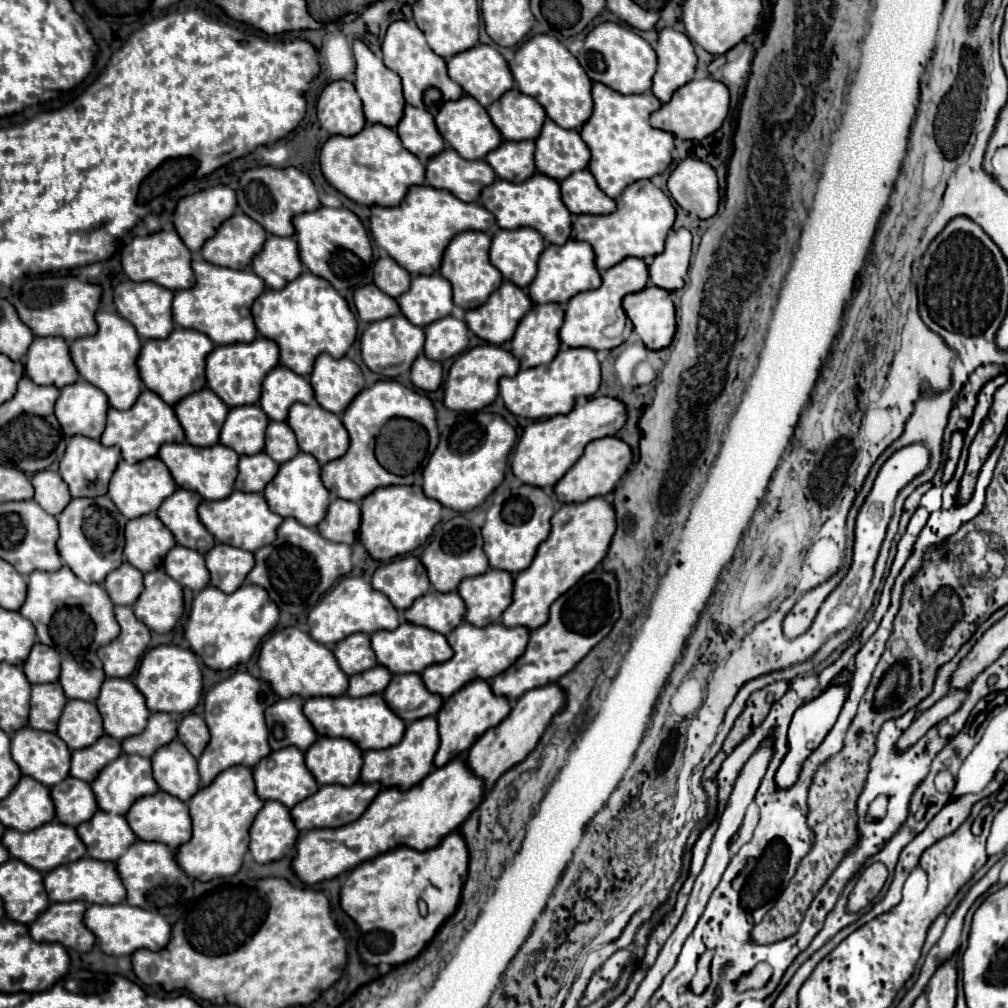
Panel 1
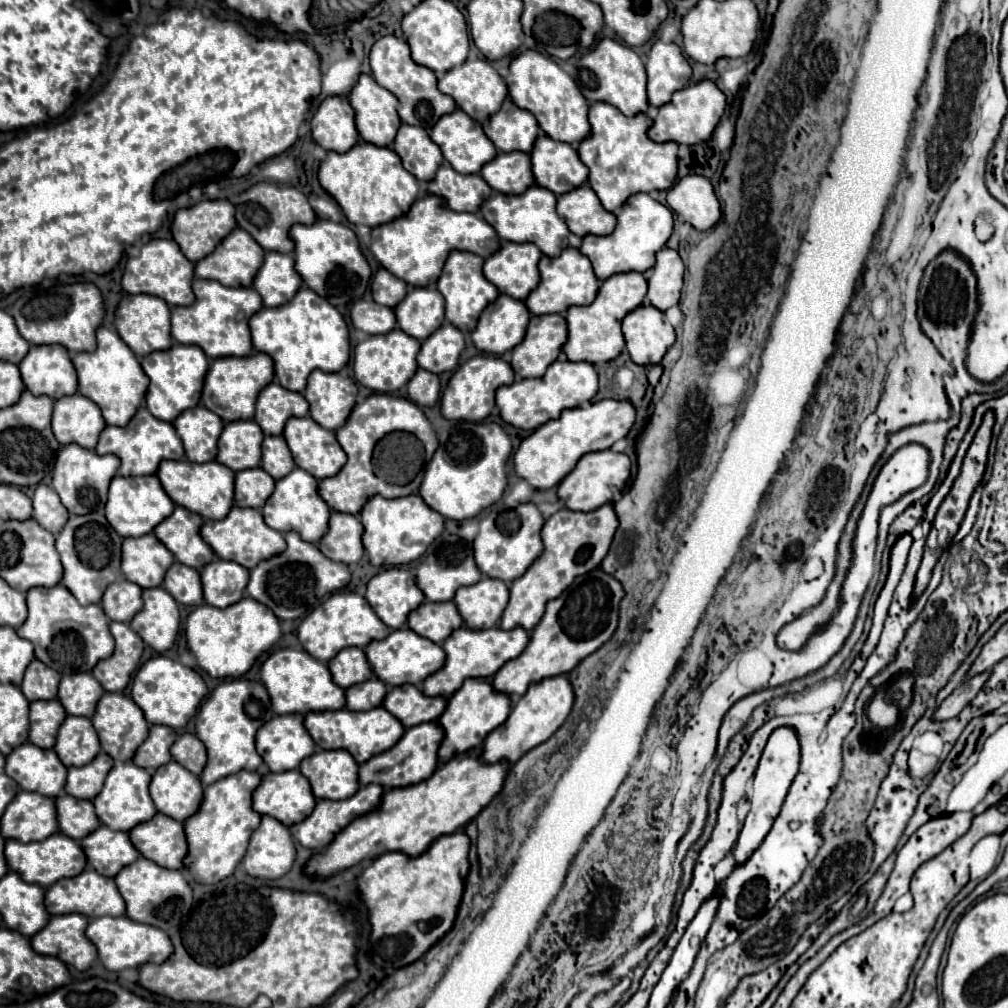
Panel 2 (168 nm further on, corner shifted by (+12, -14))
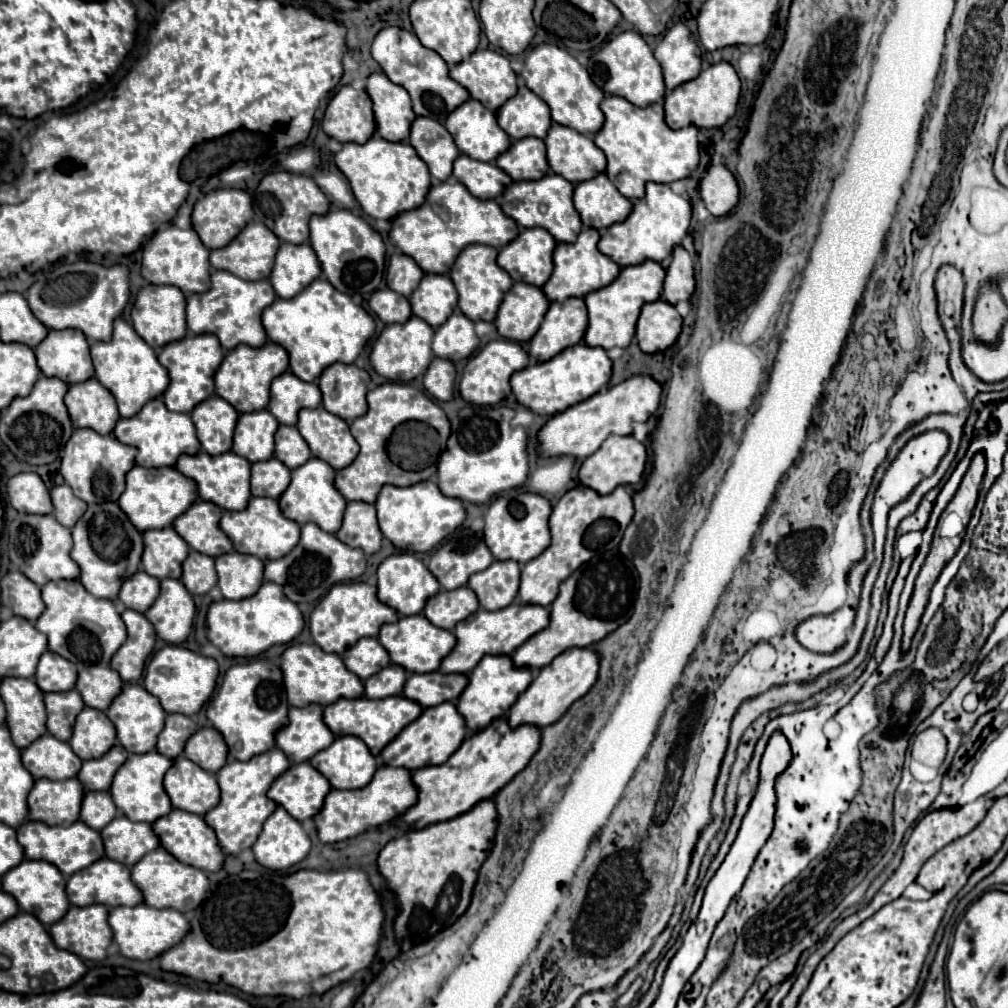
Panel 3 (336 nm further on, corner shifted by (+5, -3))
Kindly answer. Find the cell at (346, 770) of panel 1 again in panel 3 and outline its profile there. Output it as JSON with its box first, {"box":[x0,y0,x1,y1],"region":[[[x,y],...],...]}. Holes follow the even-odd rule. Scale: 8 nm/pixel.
{"box":[310,736,376,790],"region":[[[338,736],[310,764],[338,790],[364,788],[376,772],[376,758],[358,736]]]}

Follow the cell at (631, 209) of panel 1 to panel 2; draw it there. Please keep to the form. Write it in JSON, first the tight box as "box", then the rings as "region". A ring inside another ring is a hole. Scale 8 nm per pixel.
{"box":[579,193,673,281],"region":[[[647,193],[631,195],[623,207],[617,211],[617,227],[611,235],[585,235],[581,239],[579,251],[589,257],[593,263],[593,271],[599,281],[615,273],[629,273],[629,271],[647,271],[655,265],[655,253],[665,247],[669,235],[673,231],[673,213],[669,207],[661,205],[659,201],[651,199]]]}

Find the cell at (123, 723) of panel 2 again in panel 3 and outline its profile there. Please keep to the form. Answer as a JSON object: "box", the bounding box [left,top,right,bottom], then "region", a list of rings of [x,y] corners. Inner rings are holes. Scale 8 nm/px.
{"box":[106,684,166,754],"region":[[[124,684],[122,694],[114,698],[112,706],[106,710],[108,718],[114,722],[116,732],[118,732],[118,742],[134,754],[146,754],[150,750],[156,748],[158,742],[158,734],[164,728],[164,718],[166,712],[164,708],[158,704],[156,696],[150,696],[150,692],[146,692],[144,686],[140,684]]]}

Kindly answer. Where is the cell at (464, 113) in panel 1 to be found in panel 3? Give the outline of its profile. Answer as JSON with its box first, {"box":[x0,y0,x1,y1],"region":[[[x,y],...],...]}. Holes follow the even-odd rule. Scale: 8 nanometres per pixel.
{"box":[444,98,512,162],"region":[[[470,98],[466,100],[462,106],[458,106],[444,122],[446,130],[454,136],[456,146],[460,148],[462,154],[474,158],[474,160],[484,160],[484,162],[492,162],[496,160],[502,152],[506,152],[512,144],[510,136],[498,126],[494,112],[490,112],[488,108],[484,108],[484,104],[480,104],[478,100]]]}

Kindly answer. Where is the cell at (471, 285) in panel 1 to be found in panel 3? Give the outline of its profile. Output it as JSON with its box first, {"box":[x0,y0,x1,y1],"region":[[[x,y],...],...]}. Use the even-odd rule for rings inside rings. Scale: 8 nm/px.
{"box":[450,244,512,322],"region":[[[470,244],[466,246],[458,260],[454,262],[454,268],[450,272],[450,278],[458,290],[458,306],[460,310],[470,316],[470,320],[486,320],[486,322],[492,322],[498,314],[498,308],[502,304],[502,298],[504,294],[510,290],[512,286],[512,278],[506,270],[502,270],[498,264],[496,264],[496,256],[498,256],[498,250],[492,248],[492,246],[484,246],[484,244]]]}

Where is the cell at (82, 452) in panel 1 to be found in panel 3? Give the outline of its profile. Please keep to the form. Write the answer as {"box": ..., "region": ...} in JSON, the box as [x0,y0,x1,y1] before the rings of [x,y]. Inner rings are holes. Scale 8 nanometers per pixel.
{"box":[60,428,136,504],"region":[[[76,428],[74,436],[70,436],[64,448],[60,472],[66,484],[84,502],[88,504],[102,504],[106,500],[116,502],[124,492],[124,480],[134,466],[134,458],[136,458],[136,448],[122,444],[114,434],[102,436],[92,428]],[[96,470],[98,470],[98,476],[96,476]]]}

